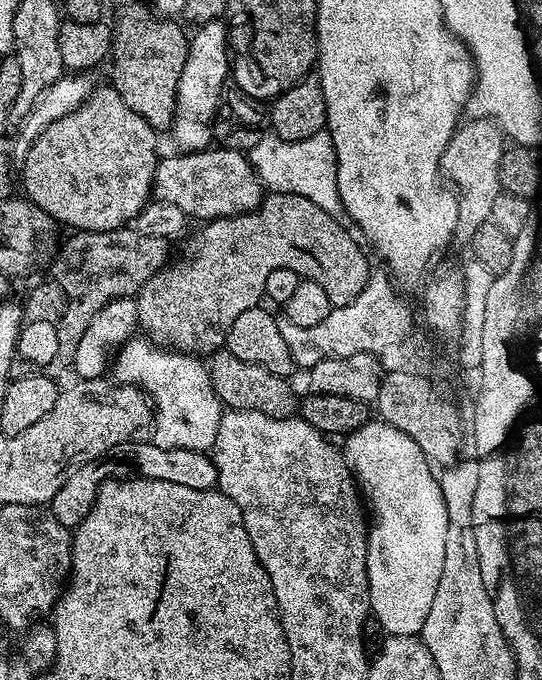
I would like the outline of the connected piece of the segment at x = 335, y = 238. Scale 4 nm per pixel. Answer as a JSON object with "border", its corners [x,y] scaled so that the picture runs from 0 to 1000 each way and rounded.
{"border":[[[502,282],[489,287],[478,304],[467,312],[448,312],[443,318],[410,318],[404,324],[386,324],[375,331],[376,335],[363,347],[349,346],[338,354],[339,359],[339,382],[312,387],[297,394],[292,403],[284,403],[284,409],[277,409],[277,415],[269,415],[269,421],[262,421],[256,429],[251,431],[247,440],[255,450],[255,482],[271,499],[282,506],[323,515],[327,518],[343,518],[356,524],[371,526],[389,525],[393,518],[404,518],[415,510],[421,487],[424,479],[432,479],[432,472],[439,468],[439,462],[446,462],[446,456],[454,456],[461,449],[472,450],[489,440],[487,428],[491,426],[491,409],[498,409],[498,403],[506,403],[506,397],[515,394],[533,394],[542,397],[565,412],[577,412],[594,421],[594,426],[601,426],[601,438],[609,438],[614,453],[629,453],[646,444],[653,444],[668,426],[681,422],[679,412],[679,382],[672,378],[672,371],[664,366],[666,354],[655,346],[648,347],[638,337],[627,331],[629,325],[618,318],[611,318],[601,309],[594,309],[592,303],[583,303],[572,293],[552,290],[550,285]]]}

